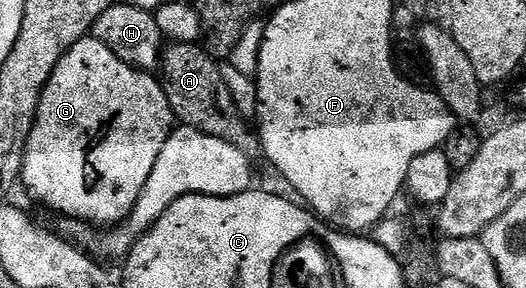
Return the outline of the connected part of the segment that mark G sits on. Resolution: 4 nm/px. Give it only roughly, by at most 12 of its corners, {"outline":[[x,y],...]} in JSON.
{"outline":[[91,38],[42,90],[42,207],[127,220],[174,130],[163,83]]}

